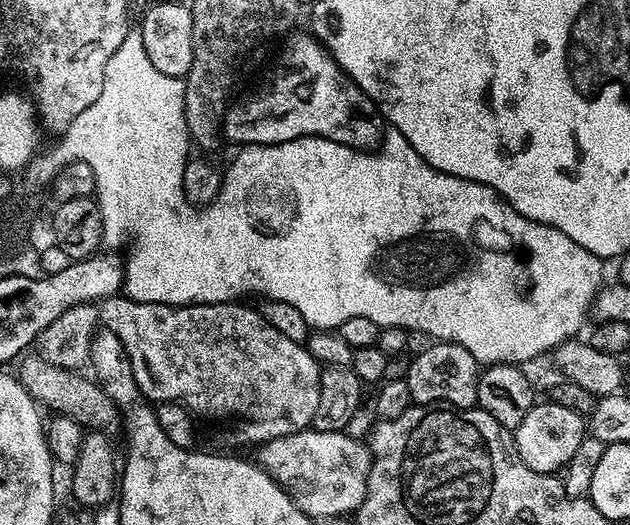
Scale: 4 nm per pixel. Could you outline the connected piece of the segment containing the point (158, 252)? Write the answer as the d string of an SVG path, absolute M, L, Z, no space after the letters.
M130 31L126 39L122 39L122 47L110 55L110 63L106 63L106 75L102 83L102 95L78 115L70 123L70 127L59 138L60 145L68 149L68 157L74 161L90 163L94 171L96 192L94 200L100 208L102 217L122 217L122 221L102 221L102 231L108 229L124 229L124 227L144 227L148 243L130 243L126 253L140 251L138 257L123 258L124 284L123 292L132 301L138 303L158 303L159 305L227 305L244 299L247 293L257 293L260 299L290 303L302 311L302 319L316 331L336 331L346 319L354 319L354 315L362 315L366 319L374 319L380 326L397 325L409 331L417 329L420 333L429 333L432 339L451 341L454 345L466 347L470 355L484 367L489 365L519 365L524 361L532 361L539 353L551 354L552 350L564 341L571 341L590 317L597 293L605 284L604 265L601 258L596 257L586 247L578 247L570 235L562 235L549 225L526 219L518 210L509 205L500 194L490 187L477 181L455 177L449 173L438 171L410 147L410 143L397 129L389 128L382 138L382 144L375 151L351 149L342 143L334 143L325 137L299 137L290 139L281 145L249 145L239 150L240 154L226 169L220 182L220 194L208 205L194 207L184 198L182 175L186 163L190 159L188 145L190 138L184 114L184 82L174 75L162 75L154 63L150 63L150 55L146 55L146 47L142 43L139 31Z

